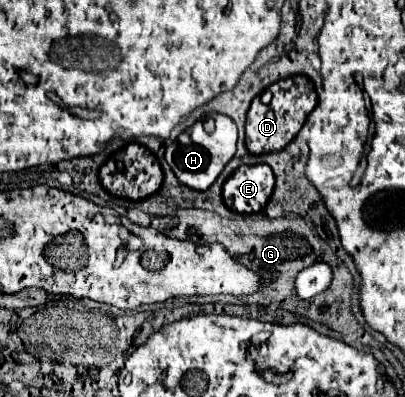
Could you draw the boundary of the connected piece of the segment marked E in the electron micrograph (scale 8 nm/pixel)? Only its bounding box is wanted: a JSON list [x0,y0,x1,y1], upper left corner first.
[222,165,275,213]

